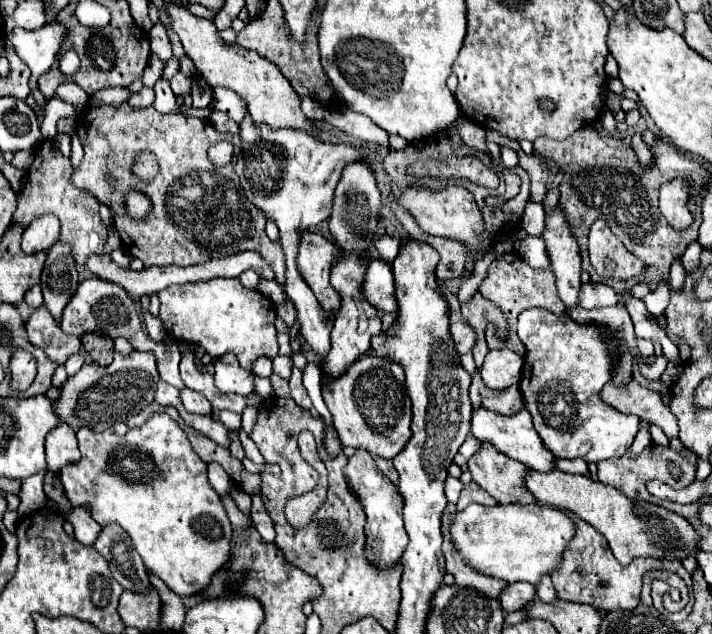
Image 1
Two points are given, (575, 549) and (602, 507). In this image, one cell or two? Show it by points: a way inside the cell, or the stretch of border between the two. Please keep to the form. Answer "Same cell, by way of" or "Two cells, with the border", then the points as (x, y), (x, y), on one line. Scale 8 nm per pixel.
Two cells, with the border (560, 509), (570, 510), (578, 518), (581, 518), (584, 522), (598, 530), (608, 541), (612, 554), (614, 554), (620, 564), (628, 565), (635, 558)

